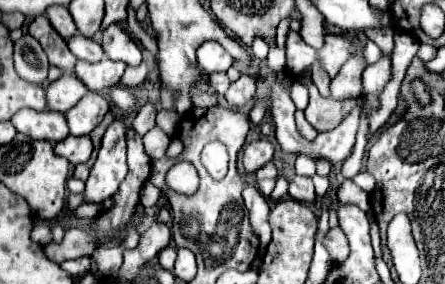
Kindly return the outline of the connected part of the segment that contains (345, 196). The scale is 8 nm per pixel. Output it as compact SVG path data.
M346 180L340 188L338 188L338 202L348 202L348 204L356 204L362 210L368 210L368 194L364 190L360 190L356 184L352 184L352 180Z

